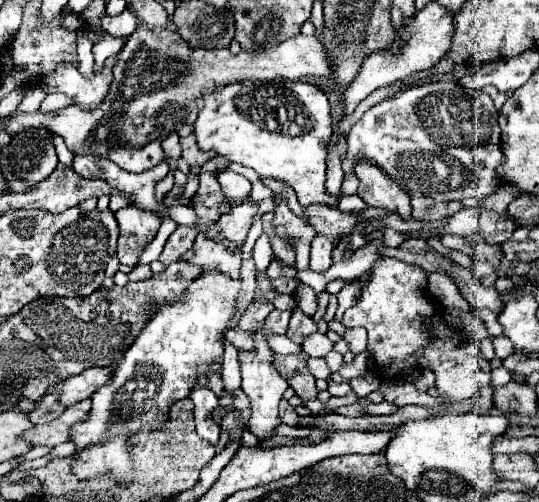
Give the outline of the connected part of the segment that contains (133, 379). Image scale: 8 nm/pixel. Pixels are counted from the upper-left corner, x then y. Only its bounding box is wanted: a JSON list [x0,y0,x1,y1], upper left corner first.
[72,273,242,483]

